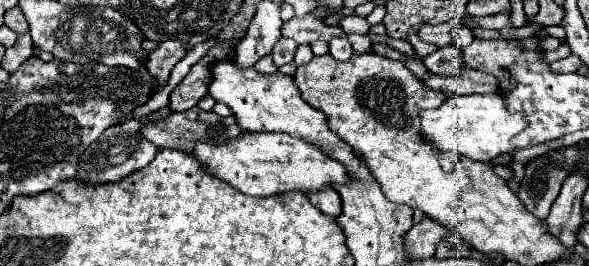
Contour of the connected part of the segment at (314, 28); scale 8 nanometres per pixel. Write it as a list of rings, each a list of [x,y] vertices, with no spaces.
[[[295,16],[281,26],[281,36],[293,38],[297,44],[311,44],[315,40],[329,40],[331,36],[343,36],[345,32],[341,26],[327,26],[321,18],[307,16]]]

